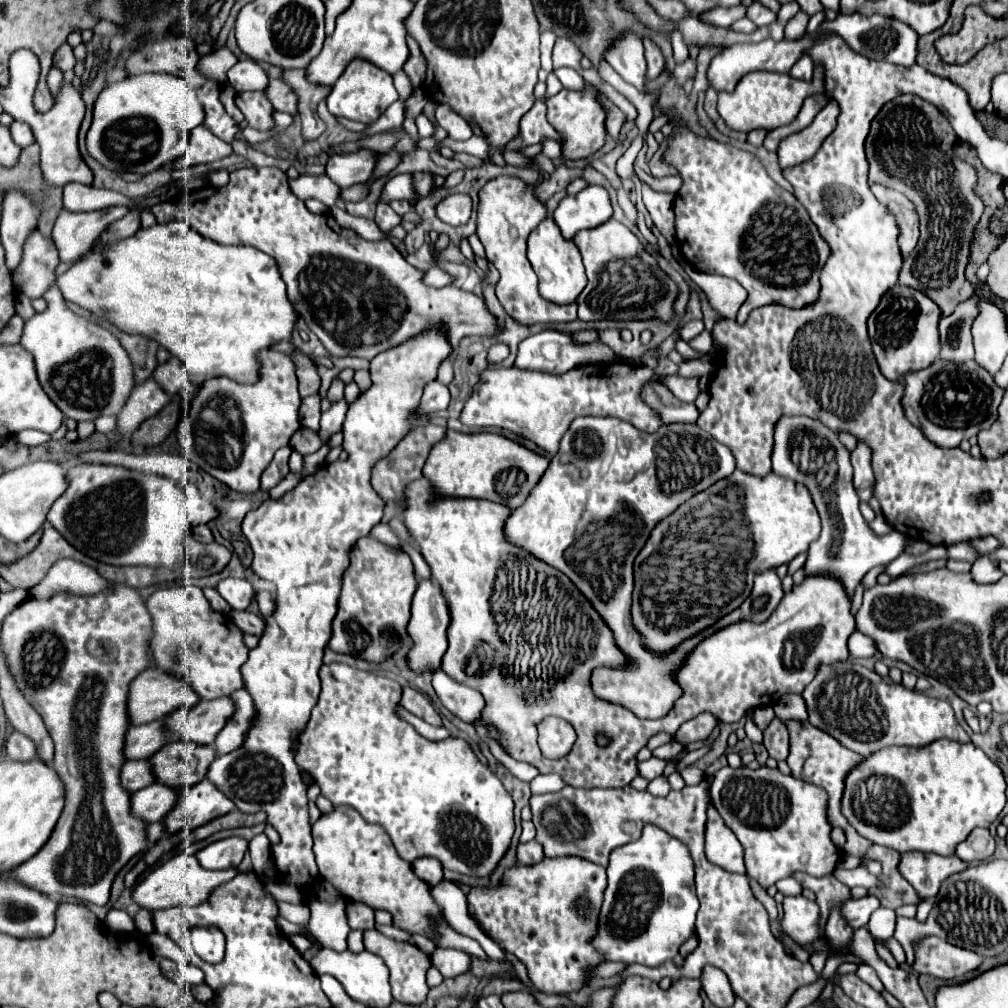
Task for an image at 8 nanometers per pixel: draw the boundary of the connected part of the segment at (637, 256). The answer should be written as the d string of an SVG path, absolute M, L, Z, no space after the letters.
M610 218L608 222L580 230L574 236L578 246L588 284L576 298L578 318L580 320L644 320L658 316L662 320L672 318L672 300L676 296L674 282L658 268L656 260L648 256L640 240L618 220Z

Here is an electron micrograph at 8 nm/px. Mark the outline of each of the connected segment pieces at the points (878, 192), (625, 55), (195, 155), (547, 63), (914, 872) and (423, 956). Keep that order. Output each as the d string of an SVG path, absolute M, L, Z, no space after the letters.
M874 186L872 192L880 200L880 204L884 204L888 208L888 212L892 212L896 216L896 222L900 228L898 244L900 244L902 254L908 256L918 240L918 216L914 212L914 206L906 200L904 194L898 194L896 190L888 190L884 186Z
M632 34L624 36L614 44L612 50L606 54L606 62L634 88L646 92L648 76L646 76L646 58L644 58L644 44Z
M198 126L190 134L190 146L188 146L186 154L182 158L178 158L174 162L174 166L178 166L178 168L190 168L194 164L214 162L214 160L226 158L230 154L232 154L232 146L228 142L224 142L218 136L214 136L212 132L208 132L208 128Z
M543 32L540 36L540 60L541 68L546 72L552 72L552 46L554 46L556 36L552 36L552 32Z
M908 852L908 854L902 854L898 868L900 868L900 874L914 886L920 900L926 900L930 896L936 896L942 880L946 880L956 872L962 872L964 868L968 868L968 864L954 854L944 858L936 854Z
M364 930L364 948L368 952L380 956L384 960L384 964L388 966L394 1000L398 1000L402 1004L410 1004L410 1006L420 1006L422 1002L426 1002L426 996L428 996L426 972L432 966L430 956L426 952L422 952L414 944L392 940L392 938L388 938L388 936L384 936L384 934L376 932L376 930Z

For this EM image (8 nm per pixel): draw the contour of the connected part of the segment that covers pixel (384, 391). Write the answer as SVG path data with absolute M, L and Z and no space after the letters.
M432 330L432 332L426 332L424 336L416 336L416 338L408 340L408 342L404 342L404 344L400 344L400 346L396 346L396 348L390 348L390 350L386 350L386 352L380 352L376 358L372 358L372 362L370 362L370 364L372 364L372 366L370 366L372 386L370 386L368 390L364 390L364 392L350 404L348 414L346 414L346 420L344 420L344 442L342 442L342 448L348 452L348 460L344 460L343 462L336 460L335 462L322 465L314 476L306 476L294 490L288 490L284 496L280 496L280 498L276 498L276 500L274 500L274 498L264 500L256 510L250 510L250 512L246 514L244 522L242 522L242 532L244 532L244 536L248 538L248 542L250 542L250 546L252 546L252 550L254 550L254 560L252 560L254 572L256 572L260 578L272 580L272 582L276 584L276 590L278 590L278 594L276 594L276 610L274 610L274 614L272 614L270 618L266 618L266 630L264 630L264 634L262 634L262 638L260 638L260 644L258 644L254 650L250 650L250 658L248 658L248 662L244 664L244 668L240 670L242 676L244 676L244 688L246 688L248 694L252 696L254 710L256 710L256 714L254 714L254 718L252 718L252 726L250 726L250 730L246 732L244 744L242 744L240 748L236 748L234 752L216 756L216 760L214 760L214 762L210 764L210 768L208 768L208 776L206 776L206 778L208 778L220 792L224 792L224 796L228 796L240 812L260 812L260 810L264 810L264 812L268 814L268 822L276 828L276 832L278 832L280 836L280 842L276 845L271 845L272 860L274 860L274 868L276 868L276 872L278 872L278 878L280 878L282 882L290 882L290 884L296 886L302 894L310 894L310 892L312 892L312 884L318 880L320 874L318 874L318 866L316 866L314 852L312 852L312 836L310 836L308 806L306 806L306 804L308 804L308 800L306 800L306 788L304 788L302 778L300 778L300 768L298 768L298 764L294 762L294 754L296 754L298 738L300 738L300 734L302 734L304 728L306 728L310 710L316 706L316 700L318 700L318 694L320 694L318 670L320 670L320 666L322 666L324 646L326 646L328 640L330 640L330 622L332 622L332 618L334 618L334 614L336 614L336 600L338 600L338 594L340 594L340 578L342 578L342 572L348 568L348 562L350 562L350 560L348 560L348 552L352 550L352 546L356 544L356 540L362 538L362 536L368 536L370 528L382 520L384 500L382 500L382 498L374 492L374 488L370 486L370 470L372 470L374 462L376 462L378 458L386 456L386 454L402 440L402 436L406 436L414 426L428 424L428 418L422 418L422 420L418 420L418 422L414 424L414 422L410 422L408 416L410 416L410 410L418 406L424 384L436 378L438 364L440 364L448 354L450 354L450 346L448 346L444 334L442 334L440 330Z

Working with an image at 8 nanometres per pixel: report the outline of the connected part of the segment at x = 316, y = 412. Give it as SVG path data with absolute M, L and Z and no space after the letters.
M308 396L300 404L300 424L314 432L320 432L320 396Z

